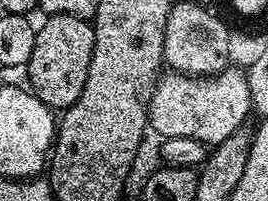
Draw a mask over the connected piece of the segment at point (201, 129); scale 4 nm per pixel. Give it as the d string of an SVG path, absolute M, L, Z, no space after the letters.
M229 65L216 75L181 75L167 73L150 88L147 99L147 122L150 130L160 131L163 139L193 137L214 145L240 130L252 114L251 90L246 70Z

